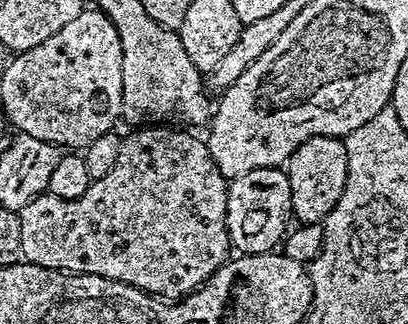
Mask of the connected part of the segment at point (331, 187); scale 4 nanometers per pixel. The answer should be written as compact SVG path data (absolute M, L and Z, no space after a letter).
M315 136L289 158L286 171L292 191L292 214L300 224L318 224L334 210L348 177L348 155L344 140L335 136Z

